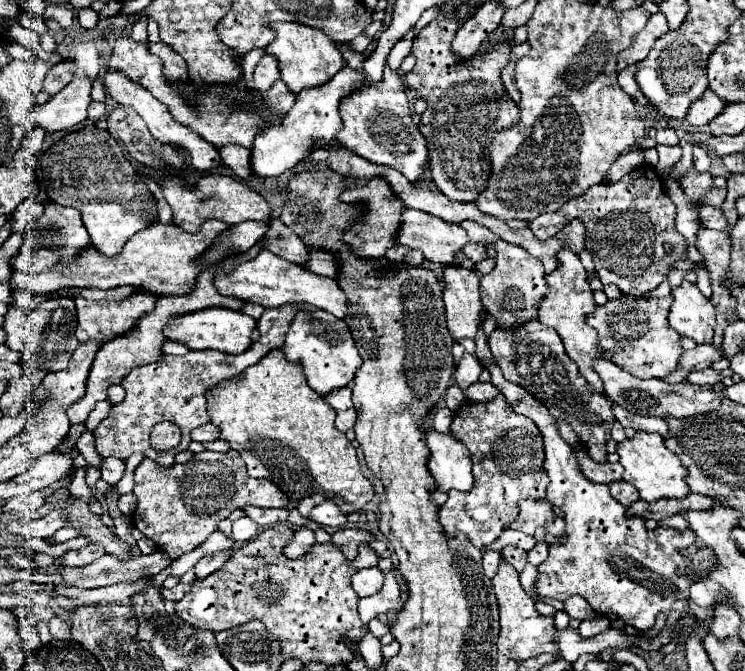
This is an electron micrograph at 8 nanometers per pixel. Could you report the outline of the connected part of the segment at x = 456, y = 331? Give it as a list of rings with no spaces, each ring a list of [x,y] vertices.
[[[447,266],[443,282],[445,316],[451,338],[473,338],[487,318],[479,302],[479,274],[475,270]]]

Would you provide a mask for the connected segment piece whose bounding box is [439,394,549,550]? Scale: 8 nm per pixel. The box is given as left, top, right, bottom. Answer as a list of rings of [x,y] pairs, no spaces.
[[[497,394],[491,402],[483,404],[463,402],[453,414],[451,434],[471,452],[475,484],[469,492],[447,492],[449,498],[439,508],[439,522],[447,538],[465,534],[473,546],[481,550],[483,546],[493,544],[517,518],[519,500],[545,498],[549,476],[543,468],[543,436],[533,420],[519,416],[509,408],[503,394]]]

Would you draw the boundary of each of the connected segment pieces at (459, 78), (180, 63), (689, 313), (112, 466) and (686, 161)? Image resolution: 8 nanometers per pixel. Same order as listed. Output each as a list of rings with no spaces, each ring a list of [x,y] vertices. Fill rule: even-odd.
[[[437,18],[437,20],[433,20],[429,26],[425,26],[417,36],[415,36],[415,40],[413,40],[413,48],[411,48],[411,56],[415,56],[415,68],[411,70],[411,72],[407,72],[405,74],[405,84],[407,84],[407,88],[417,96],[417,98],[423,98],[425,102],[427,102],[427,110],[423,112],[423,116],[421,116],[421,122],[419,122],[419,130],[421,130],[421,134],[425,136],[425,140],[427,140],[427,148],[429,148],[429,174],[431,174],[431,182],[447,196],[447,198],[453,198],[453,200],[457,200],[457,202],[475,202],[475,198],[477,198],[477,194],[481,194],[481,190],[485,190],[485,186],[487,186],[487,182],[489,182],[489,178],[491,178],[491,162],[489,162],[489,146],[491,146],[491,142],[493,142],[493,138],[501,132],[501,130],[507,130],[509,126],[515,126],[515,122],[519,120],[519,108],[515,106],[515,102],[509,98],[509,94],[507,94],[507,90],[505,90],[505,86],[503,86],[503,82],[501,82],[501,70],[509,64],[509,50],[511,50],[511,44],[513,44],[513,40],[511,40],[511,36],[503,36],[495,46],[491,46],[487,52],[483,52],[483,54],[477,54],[477,56],[473,56],[473,58],[469,58],[469,60],[457,60],[453,54],[451,54],[451,40],[455,38],[455,32],[457,32],[457,22],[453,20],[453,18]]]
[[[149,42],[149,50],[151,54],[159,56],[165,64],[165,76],[171,80],[171,82],[185,82],[187,80],[187,66],[185,66],[185,60],[173,50],[169,48],[165,42]]]
[[[683,280],[683,284],[673,290],[673,304],[669,310],[669,324],[687,338],[693,338],[697,344],[711,342],[715,328],[715,306],[701,290]]]
[[[105,458],[100,471],[101,479],[108,484],[117,484],[125,474],[125,462],[119,458]]]
[[[680,139],[679,146],[682,149],[682,158],[671,168],[671,176],[675,182],[679,182],[679,178],[693,168],[693,145],[684,139]]]

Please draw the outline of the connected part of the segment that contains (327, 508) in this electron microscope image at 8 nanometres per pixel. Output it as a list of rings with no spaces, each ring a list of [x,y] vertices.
[[[329,498],[309,514],[309,520],[329,528],[341,528],[347,524],[347,516],[341,512],[341,508],[335,502],[329,502]]]

